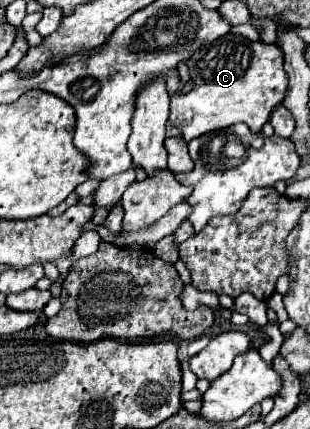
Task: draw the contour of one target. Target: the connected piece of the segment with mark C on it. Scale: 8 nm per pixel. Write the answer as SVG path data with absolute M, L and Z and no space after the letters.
M226 34L218 40L202 46L200 50L196 50L188 58L190 80L194 84L192 90L190 92L174 92L170 96L170 122L172 122L172 126L176 126L182 132L186 142L190 142L190 140L194 140L206 132L228 128L228 126L238 124L238 122L248 124L248 128L258 134L262 130L262 126L268 122L270 110L278 102L284 100L288 76L286 76L282 64L284 64L284 54L278 46L264 44L262 40L252 42L252 40L238 36L238 34Z

